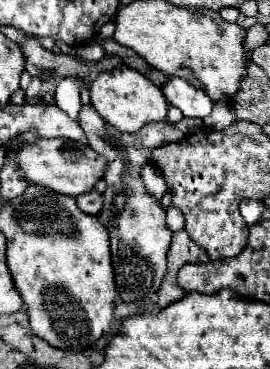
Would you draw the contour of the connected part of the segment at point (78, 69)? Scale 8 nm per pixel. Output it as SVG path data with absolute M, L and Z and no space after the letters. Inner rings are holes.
M29 38L27 42L23 42L21 50L27 58L25 60L25 70L31 76L49 78L49 80L73 76L73 78L85 78L85 80L93 82L93 78L99 72L111 70L111 68L117 68L119 64L123 64L123 60L119 56L109 56L109 54L99 62L87 62L87 60L77 58L77 56L53 54L51 50L41 48L37 38Z

